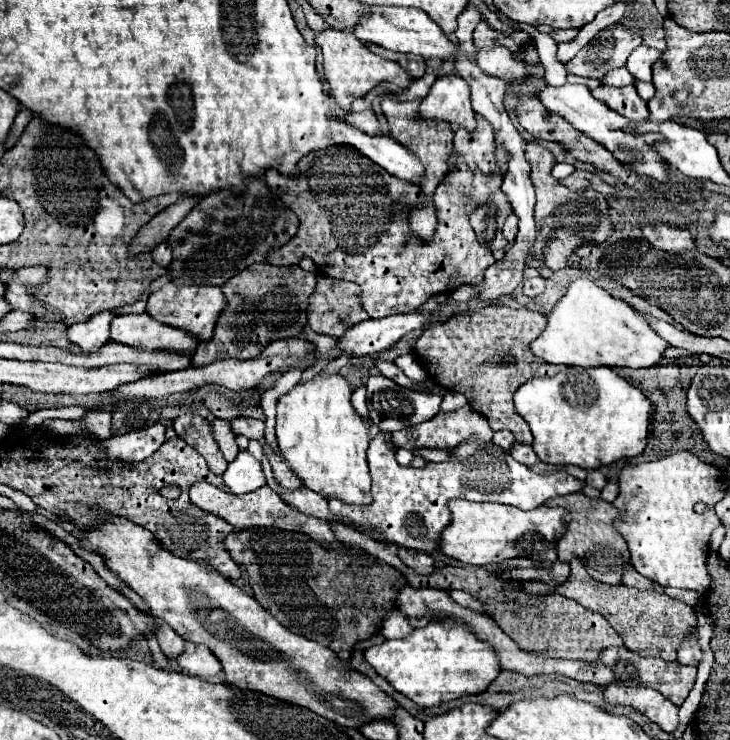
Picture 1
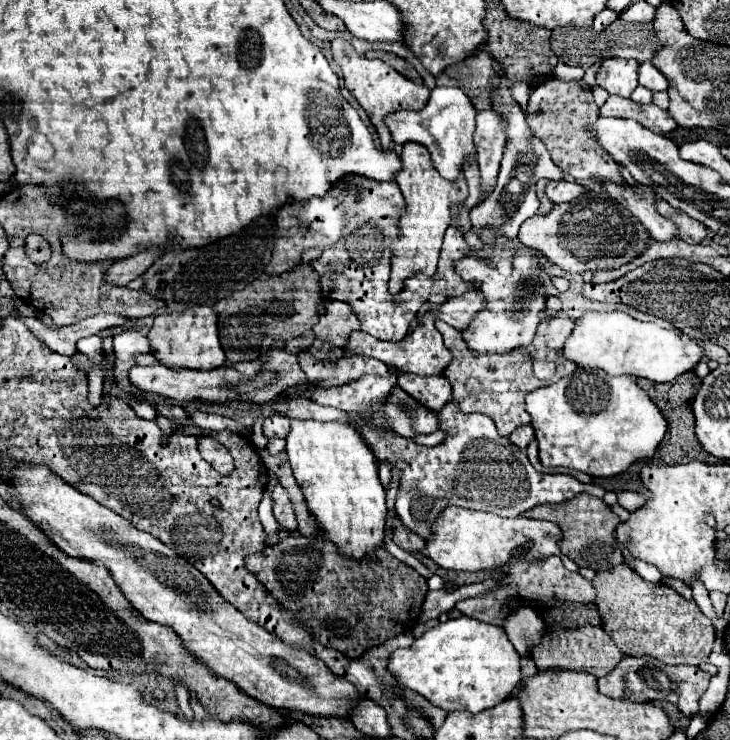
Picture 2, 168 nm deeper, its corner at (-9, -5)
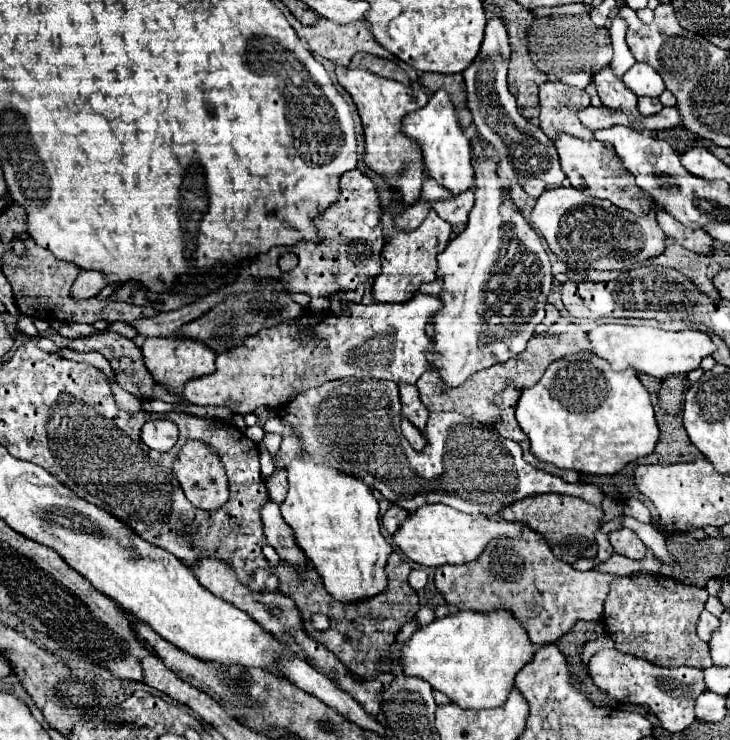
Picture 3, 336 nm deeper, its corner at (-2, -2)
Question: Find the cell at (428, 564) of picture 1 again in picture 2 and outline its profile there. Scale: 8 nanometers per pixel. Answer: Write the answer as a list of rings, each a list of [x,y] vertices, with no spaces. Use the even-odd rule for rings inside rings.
[[[396,523],[394,525],[394,543],[398,547],[402,547],[404,551],[420,553],[422,545],[424,545],[424,539],[420,535],[414,535],[412,531],[408,531],[408,527],[404,527],[402,523]]]

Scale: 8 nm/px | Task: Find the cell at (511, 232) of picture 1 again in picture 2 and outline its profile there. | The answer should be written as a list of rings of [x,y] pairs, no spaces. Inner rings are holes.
[[[582,193],[578,199],[554,205],[548,215],[534,215],[520,227],[518,239],[526,247],[542,251],[552,263],[568,273],[584,271],[612,271],[646,251],[650,233],[606,193]]]

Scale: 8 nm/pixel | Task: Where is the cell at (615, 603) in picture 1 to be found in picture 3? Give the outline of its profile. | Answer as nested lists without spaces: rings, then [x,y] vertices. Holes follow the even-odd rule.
[[[657,574],[615,576],[605,598],[603,630],[619,652],[659,666],[713,666],[709,644],[697,636],[697,620],[707,602],[707,590]]]

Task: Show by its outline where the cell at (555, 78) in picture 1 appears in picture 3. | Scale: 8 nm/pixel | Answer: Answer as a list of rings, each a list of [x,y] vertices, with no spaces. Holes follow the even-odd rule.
[[[571,72],[571,74],[563,74],[559,78],[559,82],[569,84],[569,86],[577,86],[577,88],[585,88],[589,84],[589,80],[591,80],[591,74],[587,74],[587,72]]]

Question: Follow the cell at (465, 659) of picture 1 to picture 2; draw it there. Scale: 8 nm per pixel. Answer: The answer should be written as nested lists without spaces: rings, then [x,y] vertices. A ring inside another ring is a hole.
[[[462,615],[458,619],[438,623],[414,643],[420,645],[394,651],[388,669],[406,689],[420,693],[432,705],[438,705],[446,711],[460,709],[480,713],[496,707],[522,681],[520,655],[508,641],[502,627]]]

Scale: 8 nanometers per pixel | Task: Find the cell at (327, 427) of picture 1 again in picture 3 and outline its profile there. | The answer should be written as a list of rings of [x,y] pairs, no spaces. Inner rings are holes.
[[[301,452],[287,466],[289,474],[289,492],[281,504],[281,514],[285,522],[293,528],[295,540],[305,556],[319,568],[325,588],[335,596],[335,600],[361,600],[363,596],[375,596],[387,586],[387,576],[383,572],[387,556],[393,552],[393,546],[383,538],[379,528],[379,504],[371,488],[357,476],[339,472],[329,464],[321,464],[309,452]]]

